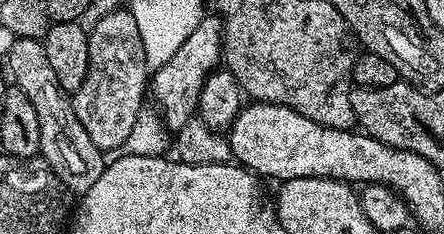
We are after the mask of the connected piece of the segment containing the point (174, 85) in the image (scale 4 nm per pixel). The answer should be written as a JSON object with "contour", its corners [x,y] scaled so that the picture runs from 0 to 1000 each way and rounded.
{"contour":[[[464,68],[412,171],[403,222],[376,256],[356,299],[340,316],[340,419],[347,419],[363,457],[358,483],[372,551],[383,564],[410,556],[421,526],[437,517],[448,444],[448,393],[466,342],[466,325],[491,295],[502,265],[502,132],[495,73]]]}

